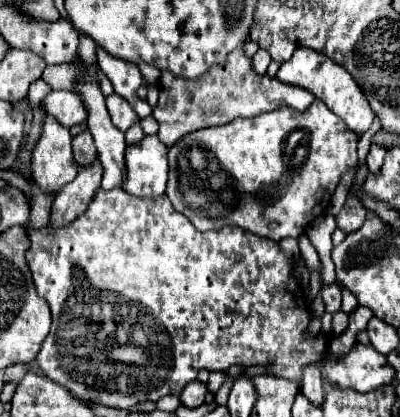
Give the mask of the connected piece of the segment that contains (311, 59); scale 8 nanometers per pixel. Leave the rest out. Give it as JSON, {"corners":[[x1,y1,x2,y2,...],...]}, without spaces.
{"corners":[[308,47,296,49,294,55,292,55,292,59,280,65,280,69,276,73,276,79,280,79,282,83,288,83,288,85,304,87,310,93,314,93,316,99,320,99,328,107,332,107,332,111,348,125,348,129,354,131,354,133,358,133,358,135,362,135,364,131,368,131,370,125,372,125,372,121,374,121,372,109,370,109,364,93,360,91,360,87,352,79,352,75,344,67,336,65,332,59,320,55,318,51,312,51]]}

